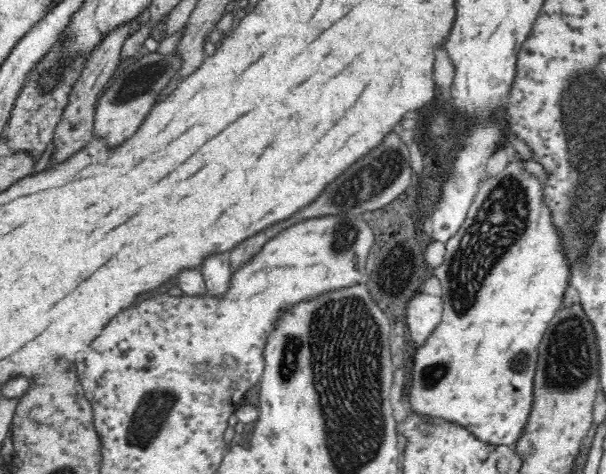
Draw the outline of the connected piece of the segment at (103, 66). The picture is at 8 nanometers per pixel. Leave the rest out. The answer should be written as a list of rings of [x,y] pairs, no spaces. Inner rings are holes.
[[[129,23],[119,25],[112,30],[109,35],[105,36],[101,44],[93,50],[91,58],[86,60],[86,65],[82,71],[81,77],[73,86],[69,97],[67,97],[67,106],[63,108],[61,121],[58,123],[54,136],[52,138],[51,156],[47,168],[65,162],[70,159],[77,151],[85,148],[93,137],[93,124],[95,102],[99,98],[99,92],[105,88],[105,84],[109,82],[111,76],[115,74],[117,67],[120,65],[121,51],[125,39],[129,36]]]

